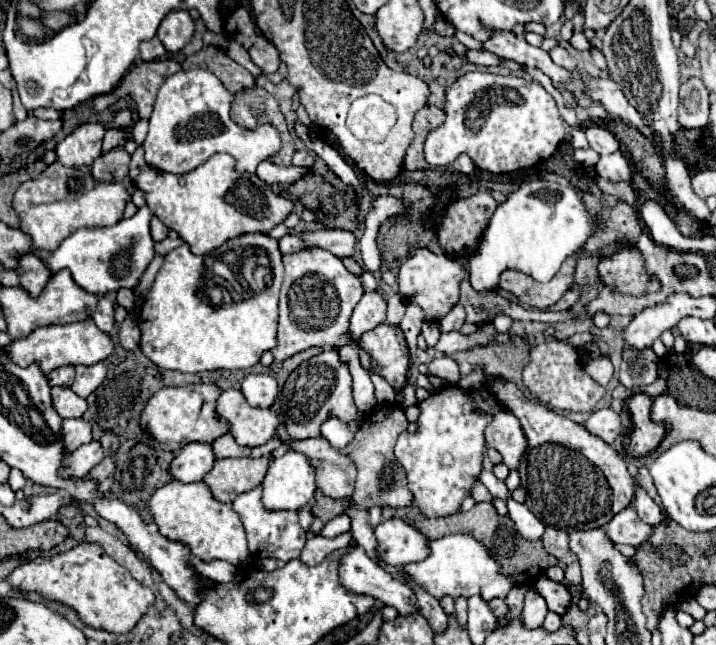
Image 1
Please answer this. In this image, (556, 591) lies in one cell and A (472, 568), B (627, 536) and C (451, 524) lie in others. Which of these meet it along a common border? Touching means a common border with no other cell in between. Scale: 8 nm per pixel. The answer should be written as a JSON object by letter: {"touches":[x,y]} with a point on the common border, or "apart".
{"A":"apart","B":"apart","C":{"touches":[536,580]}}

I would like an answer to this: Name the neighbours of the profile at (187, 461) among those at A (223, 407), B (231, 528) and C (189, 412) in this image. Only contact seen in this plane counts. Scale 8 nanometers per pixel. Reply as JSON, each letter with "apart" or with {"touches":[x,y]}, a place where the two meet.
{"A":"apart","B":{"touches":[185,482]},"C":{"touches":[191,443]}}

